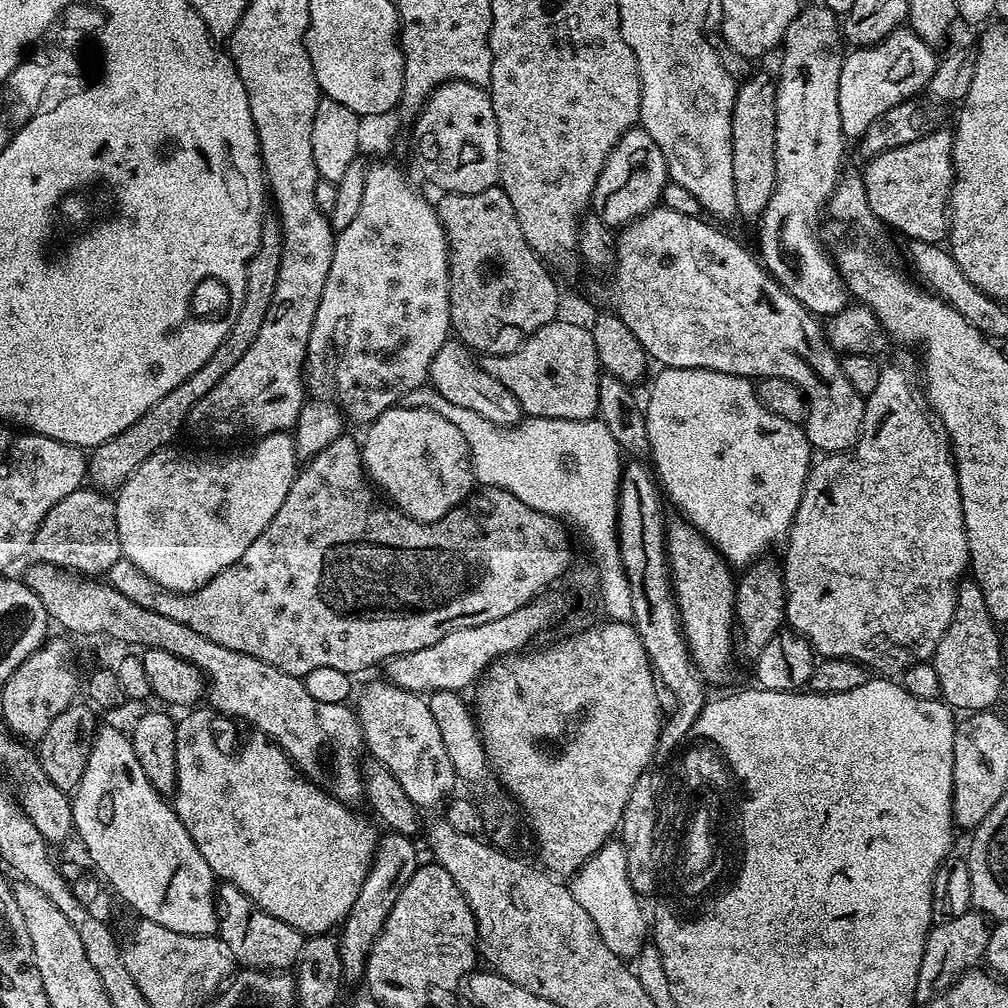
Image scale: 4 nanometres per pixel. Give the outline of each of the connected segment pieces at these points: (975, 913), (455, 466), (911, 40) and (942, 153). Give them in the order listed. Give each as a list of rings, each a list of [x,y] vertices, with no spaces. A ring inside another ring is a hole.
[[[969,910],[958,918],[935,925],[926,938],[922,966],[918,970],[917,1001],[932,1000],[941,990],[949,988],[961,973],[979,965],[988,951],[989,931],[989,921],[979,910]]]
[[[393,406],[367,425],[366,432],[368,437],[362,440],[362,455],[369,477],[381,489],[384,487],[388,491],[387,499],[410,518],[421,520],[424,524],[440,520],[451,508],[463,504],[472,495],[472,455],[466,446],[466,438],[462,438],[462,430],[458,430],[454,422],[446,422],[442,414],[434,414],[434,410],[425,408]]]
[[[910,30],[894,31],[878,44],[849,51],[838,82],[838,110],[845,137],[864,137],[866,130],[870,130],[870,122],[886,114],[890,106],[919,97],[927,89],[938,63],[937,53],[932,52],[935,52],[933,45],[922,42]]]
[[[944,131],[918,136],[906,146],[887,148],[865,163],[868,165],[864,168],[862,183],[870,210],[881,225],[897,228],[909,241],[940,244],[948,235],[953,133]]]

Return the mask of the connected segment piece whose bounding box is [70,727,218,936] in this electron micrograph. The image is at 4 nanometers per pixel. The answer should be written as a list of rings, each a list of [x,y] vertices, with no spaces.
[[[101,727],[96,734],[96,741],[90,750],[90,762],[86,762],[86,770],[80,779],[80,785],[74,789],[71,797],[73,824],[75,835],[80,835],[80,840],[84,843],[84,848],[88,851],[88,856],[92,859],[92,864],[108,879],[108,884],[137,912],[137,917],[158,922],[158,926],[166,926],[166,930],[174,930],[178,934],[194,934],[195,936],[215,936],[218,932],[218,880],[212,875],[210,866],[202,854],[198,854],[198,846],[190,838],[186,826],[178,818],[175,807],[160,793],[150,786],[150,780],[142,771],[142,766],[138,766],[138,758],[134,758],[134,746],[127,735],[124,736],[116,728]]]

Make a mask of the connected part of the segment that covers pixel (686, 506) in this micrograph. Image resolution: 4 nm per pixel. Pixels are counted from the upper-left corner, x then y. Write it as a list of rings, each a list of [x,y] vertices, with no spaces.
[[[665,368],[659,369],[660,373],[652,380],[652,393],[646,400],[646,415],[648,418],[648,437],[652,447],[651,463],[656,463],[655,475],[659,481],[664,482],[665,488],[672,494],[673,500],[680,508],[679,511],[696,527],[702,535],[711,541],[729,565],[746,566],[757,557],[756,548],[764,548],[774,540],[787,537],[792,519],[798,510],[798,502],[802,502],[802,490],[808,477],[808,470],[814,463],[814,449],[808,443],[808,435],[804,433],[801,425],[786,422],[776,412],[772,412],[760,400],[757,385],[747,376],[735,376],[729,372],[719,372],[710,368]]]

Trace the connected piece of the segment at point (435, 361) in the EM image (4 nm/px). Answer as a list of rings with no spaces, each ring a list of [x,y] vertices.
[[[459,339],[445,340],[444,345],[434,354],[430,362],[428,380],[431,387],[436,388],[442,398],[446,398],[446,402],[454,402],[454,406],[463,406],[465,410],[474,410],[482,414],[482,418],[495,424],[511,426],[521,419],[518,398],[514,398],[514,394],[510,394],[510,390],[506,390],[506,386],[502,386],[498,378],[490,375],[468,345],[460,343]]]

